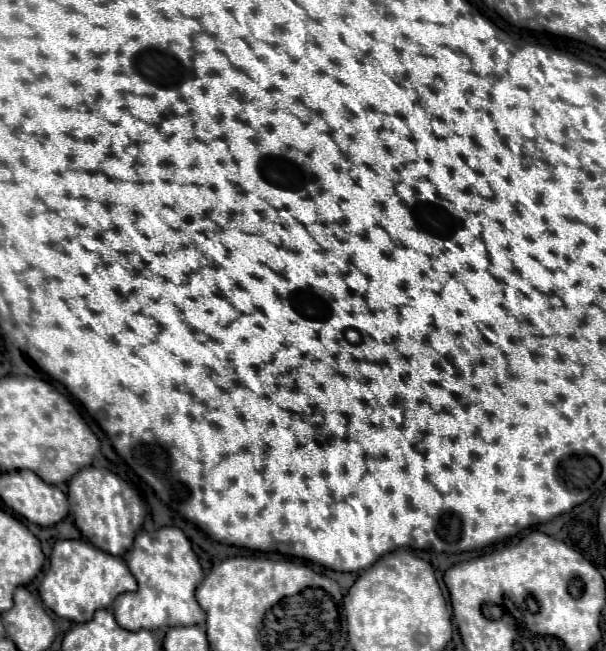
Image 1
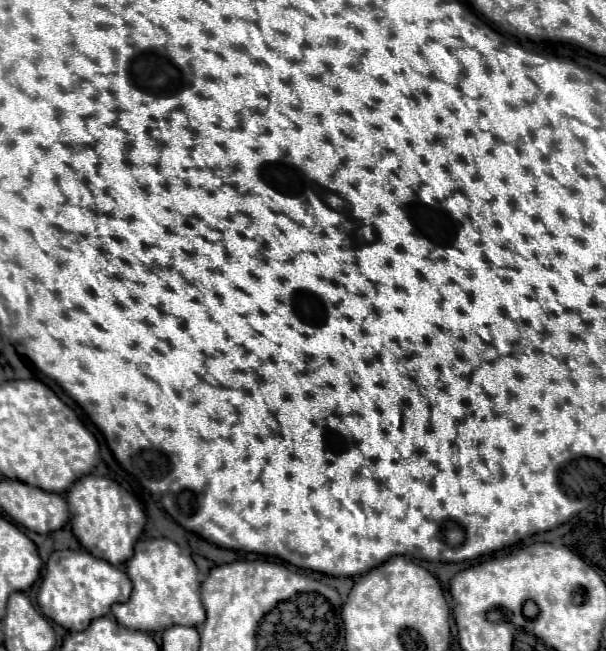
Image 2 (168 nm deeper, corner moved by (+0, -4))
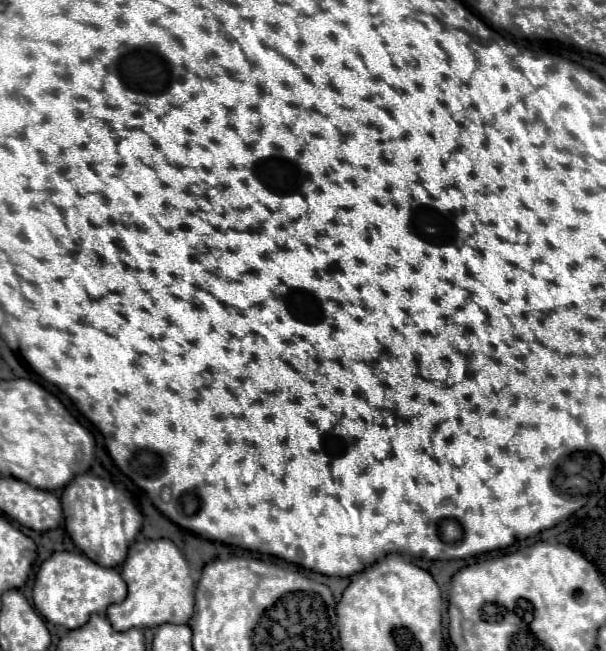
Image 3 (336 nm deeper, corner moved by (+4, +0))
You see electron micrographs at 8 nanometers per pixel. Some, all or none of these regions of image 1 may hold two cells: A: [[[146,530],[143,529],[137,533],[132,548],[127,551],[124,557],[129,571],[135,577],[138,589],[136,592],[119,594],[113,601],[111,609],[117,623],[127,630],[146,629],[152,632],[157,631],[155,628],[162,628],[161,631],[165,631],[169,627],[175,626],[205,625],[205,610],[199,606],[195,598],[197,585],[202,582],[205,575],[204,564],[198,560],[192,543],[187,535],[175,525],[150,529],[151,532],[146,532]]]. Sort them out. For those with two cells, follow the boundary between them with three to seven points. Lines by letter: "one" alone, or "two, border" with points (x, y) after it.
A: one

